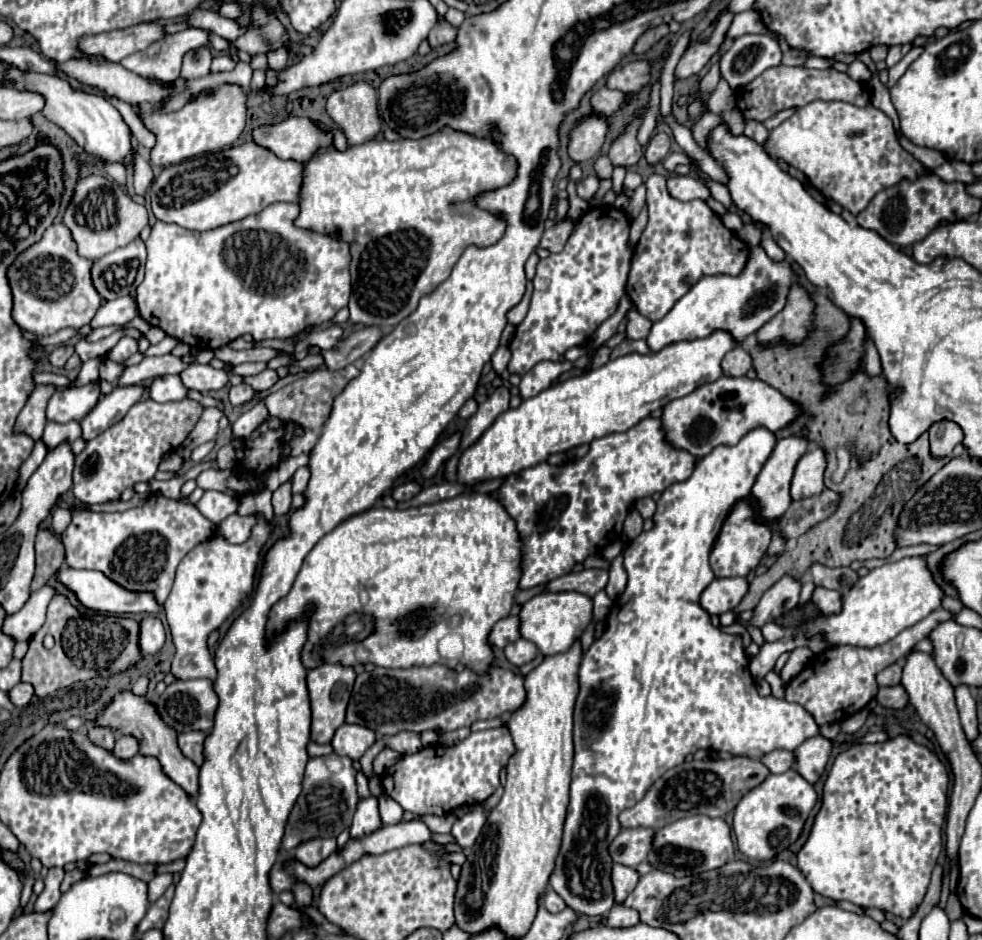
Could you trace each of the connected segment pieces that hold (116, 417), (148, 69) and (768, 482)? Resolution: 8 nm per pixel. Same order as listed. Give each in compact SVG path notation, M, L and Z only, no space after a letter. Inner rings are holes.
M117 387L109 395L103 395L97 405L81 419L81 437L83 441L91 441L107 431L111 425L121 421L125 413L139 401L143 387Z
M185 29L175 35L163 37L151 43L145 51L133 53L121 61L121 65L145 79L173 81L181 73L183 55L197 47L211 47L211 31L207 29Z
M793 435L793 437L787 437L787 439L781 439L771 457L767 459L767 463L763 465L761 473L757 475L753 487L751 487L751 501L755 503L757 507L757 517L763 521L763 523L773 523L777 521L785 511L787 507L791 505L791 497L789 497L789 483L791 483L791 477L793 477L793 469L795 469L795 463L801 459L801 455L805 453L805 449L809 447L807 439L803 435Z

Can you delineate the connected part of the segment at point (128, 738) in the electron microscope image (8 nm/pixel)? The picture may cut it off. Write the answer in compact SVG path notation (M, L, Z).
M119 735L115 741L115 749L113 755L119 759L131 759L133 755L139 753L139 743L137 739L133 739L133 735Z

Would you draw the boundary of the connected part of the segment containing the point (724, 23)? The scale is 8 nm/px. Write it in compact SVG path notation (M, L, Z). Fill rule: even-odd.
M721 13L719 15L719 23L717 23L717 29L715 29L713 37L707 43L697 43L697 45L689 47L683 53L681 61L675 67L675 79L689 79L691 75L697 75L707 65L707 61L713 57L713 53L723 43L725 31L729 29L731 21L733 21L731 13Z

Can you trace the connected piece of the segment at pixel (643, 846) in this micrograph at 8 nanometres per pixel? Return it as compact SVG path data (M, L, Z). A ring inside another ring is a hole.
M635 827L635 829L623 829L611 843L609 853L615 863L637 867L641 861L647 859L649 847L653 847L653 829Z

